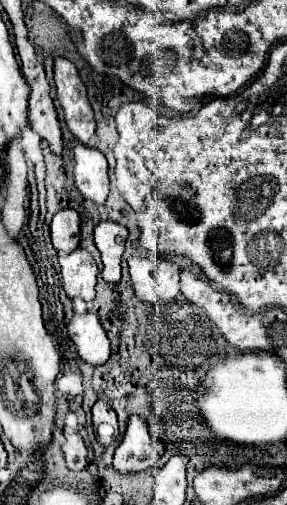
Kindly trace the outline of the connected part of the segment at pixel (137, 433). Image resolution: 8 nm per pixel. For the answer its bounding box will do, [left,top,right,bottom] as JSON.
[113,414,165,474]

